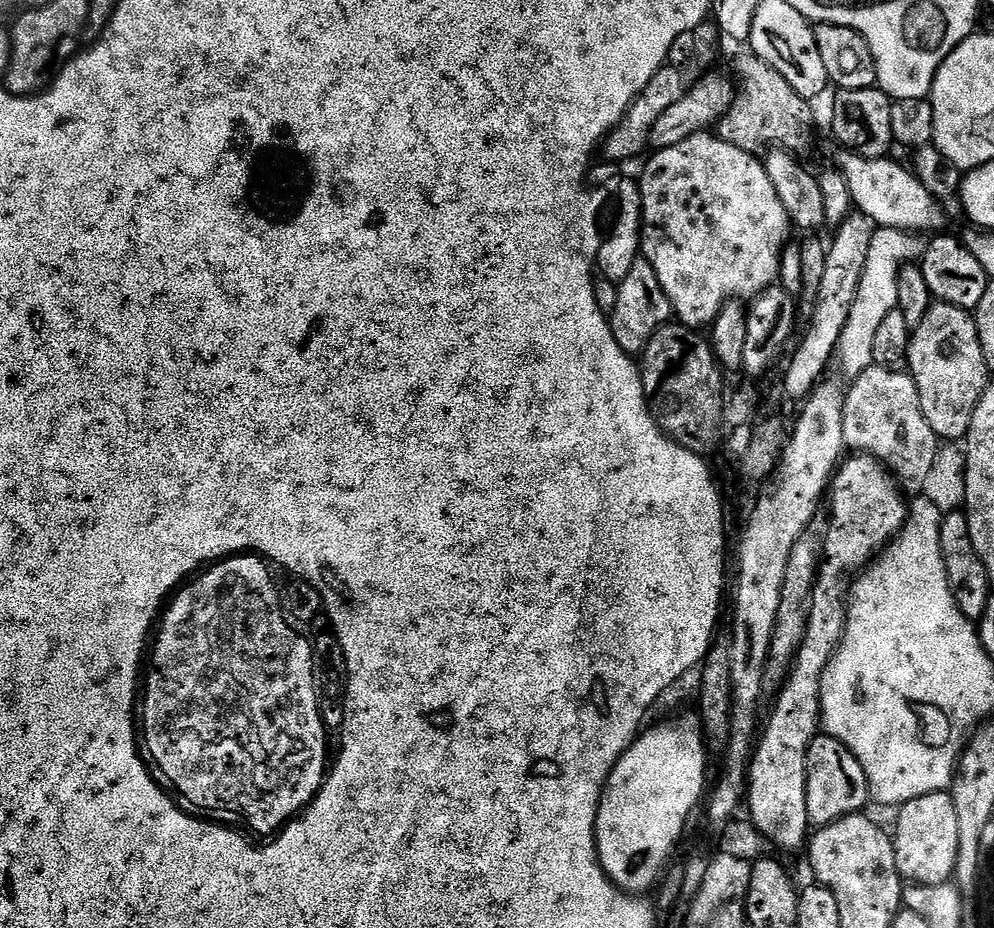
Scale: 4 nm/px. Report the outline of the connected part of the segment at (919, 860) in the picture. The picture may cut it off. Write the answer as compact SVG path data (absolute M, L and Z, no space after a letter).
M925 791L918 798L899 805L896 816L896 868L901 877L919 882L921 885L938 884L953 875L956 856L959 853L958 818L955 814L956 800L944 792Z

